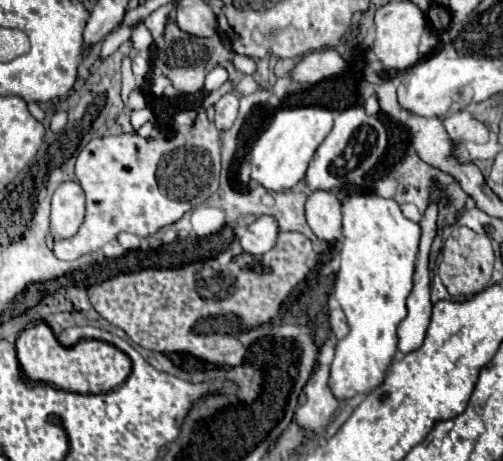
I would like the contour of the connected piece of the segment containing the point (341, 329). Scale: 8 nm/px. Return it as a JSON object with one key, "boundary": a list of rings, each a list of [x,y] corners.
{"boundary":[[[336,308],[336,310],[330,310],[330,326],[332,326],[332,332],[336,334],[336,338],[340,340],[340,338],[344,338],[346,334],[348,334],[348,324],[346,324],[346,316],[344,316],[344,312],[340,310],[340,308]]]}

